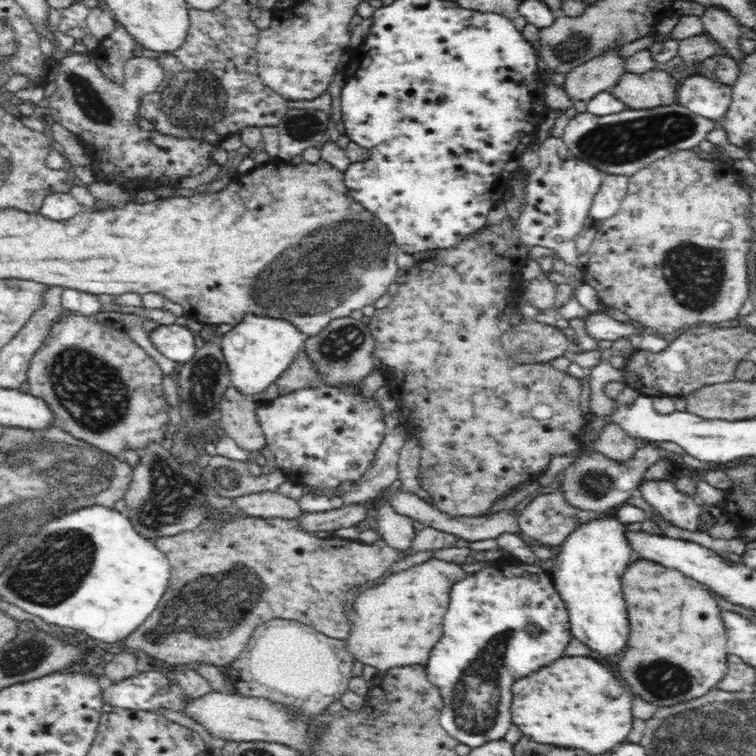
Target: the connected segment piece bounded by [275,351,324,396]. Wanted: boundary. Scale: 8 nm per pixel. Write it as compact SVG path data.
M300 351L294 360L276 380L276 390L279 396L302 390L303 387L316 387L322 385L324 377L316 371L312 359L308 357L305 351Z

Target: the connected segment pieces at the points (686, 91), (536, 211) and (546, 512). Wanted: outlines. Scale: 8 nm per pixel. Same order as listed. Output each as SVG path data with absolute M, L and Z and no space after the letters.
M698 74L692 75L679 85L676 102L692 113L719 122L730 108L731 86L723 86Z
M554 134L539 144L537 153L538 166L532 167L527 176L527 204L516 220L520 237L527 245L551 248L561 256L561 260L576 265L578 253L575 251L574 238L589 214L604 173L596 165L575 157L564 144L563 138Z
M561 492L534 496L517 517L521 533L536 542L561 545L574 530L597 513L570 506Z

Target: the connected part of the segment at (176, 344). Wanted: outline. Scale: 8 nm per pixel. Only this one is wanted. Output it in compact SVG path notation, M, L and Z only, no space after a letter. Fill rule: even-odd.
M158 325L147 334L154 348L170 360L186 362L196 352L196 338L185 325Z

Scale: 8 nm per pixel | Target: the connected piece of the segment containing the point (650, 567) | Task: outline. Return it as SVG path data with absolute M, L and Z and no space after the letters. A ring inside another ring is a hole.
M642 558L629 566L626 574L621 574L621 586L626 594L626 610L630 610L630 636L634 636L634 644L630 644L630 650L626 650L622 666L616 666L624 686L628 684L632 692L658 707L674 706L704 696L716 688L729 669L727 636L720 606L707 587L679 570Z

